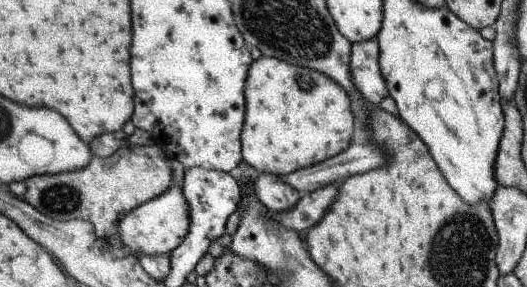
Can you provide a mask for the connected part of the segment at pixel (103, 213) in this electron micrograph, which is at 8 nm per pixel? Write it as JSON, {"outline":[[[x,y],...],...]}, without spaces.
{"outline":[[[126,144],[108,158],[92,155],[84,168],[28,178],[24,181],[26,192],[20,198],[54,221],[88,220],[97,238],[115,241],[118,222],[140,204],[166,192],[171,180],[167,157],[155,144]]]}

